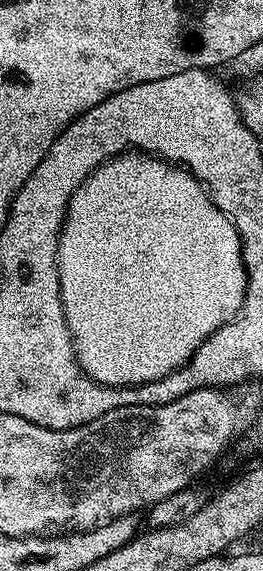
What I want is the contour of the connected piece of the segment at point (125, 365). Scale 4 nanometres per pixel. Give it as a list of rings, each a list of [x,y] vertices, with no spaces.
[[[124,150],[118,156],[113,156],[111,159],[106,160],[100,168],[94,168],[85,178],[85,182],[81,182],[81,186],[77,186],[77,190],[71,195],[71,201],[67,203],[67,216],[63,220],[63,229],[59,235],[59,293],[61,294],[61,302],[63,303],[63,317],[69,326],[69,334],[75,347],[75,356],[79,359],[79,365],[83,367],[83,373],[91,380],[96,380],[98,384],[105,384],[109,388],[126,388],[136,384],[148,384],[154,380],[165,378],[169,373],[182,368],[190,360],[192,354],[207,341],[209,336],[213,335],[223,324],[228,324],[229,321],[234,320],[238,316],[243,305],[243,299],[247,293],[247,268],[243,265],[243,241],[239,239],[239,235],[235,229],[235,223],[231,221],[230,216],[225,215],[213,203],[210,196],[207,195],[206,188],[186,168],[172,164],[155,154],[148,154],[136,150]]]

